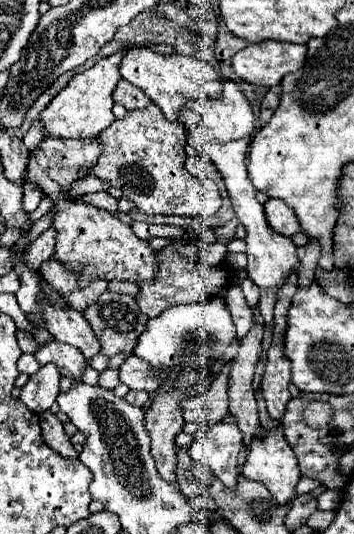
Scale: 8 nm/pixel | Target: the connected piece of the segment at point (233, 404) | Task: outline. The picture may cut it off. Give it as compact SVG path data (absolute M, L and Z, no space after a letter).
M255 323L253 329L241 339L241 347L231 365L231 377L229 377L229 413L237 419L237 425L245 435L245 445L249 445L253 435L259 435L263 431L259 425L251 385L261 353L261 341L263 341L263 327Z

